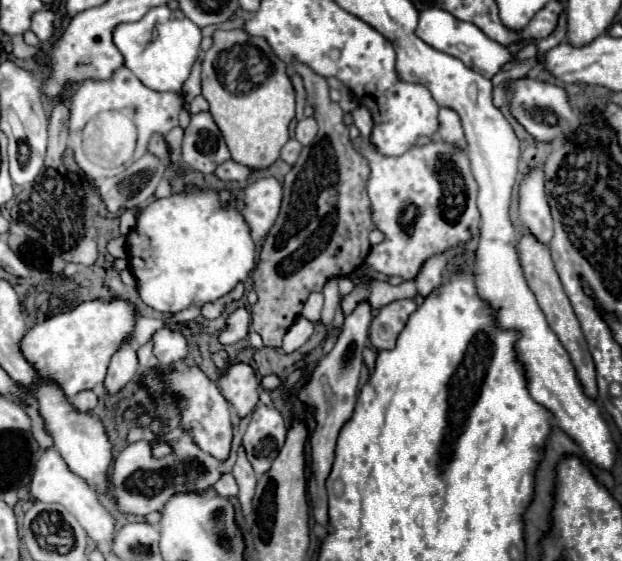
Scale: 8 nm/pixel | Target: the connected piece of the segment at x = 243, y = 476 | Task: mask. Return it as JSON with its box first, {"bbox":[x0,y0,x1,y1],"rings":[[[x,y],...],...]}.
{"bbox":[232,447,258,517],"rings":[[[240,447],[238,451],[238,461],[232,469],[232,475],[240,487],[240,493],[238,493],[238,501],[240,501],[240,511],[242,511],[242,517],[248,517],[248,511],[252,507],[252,495],[256,491],[256,483],[258,483],[258,477],[252,469],[252,465],[248,463],[246,459],[246,453],[244,449]]]}

